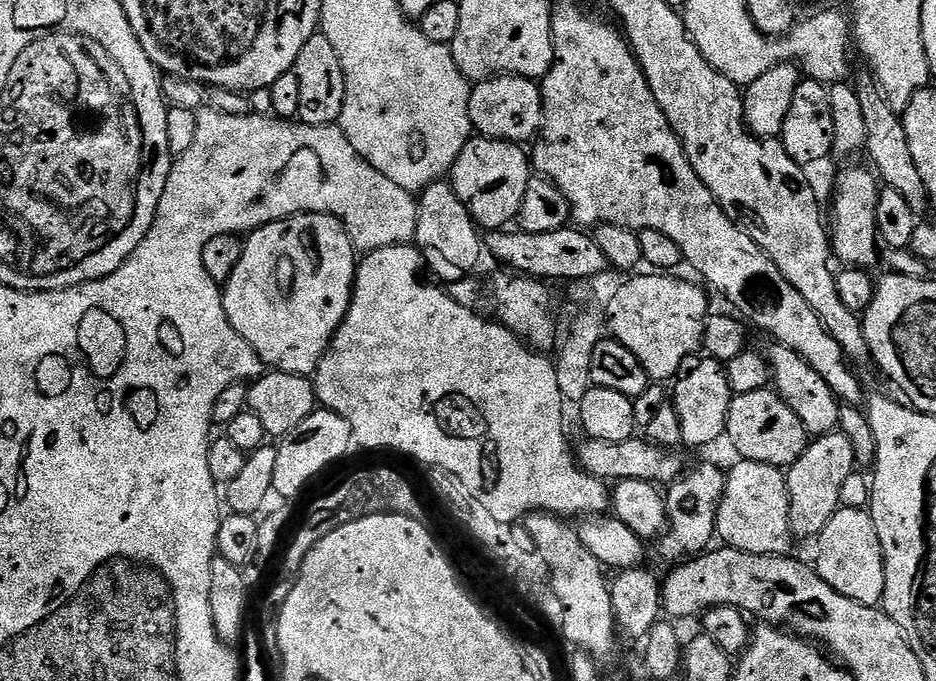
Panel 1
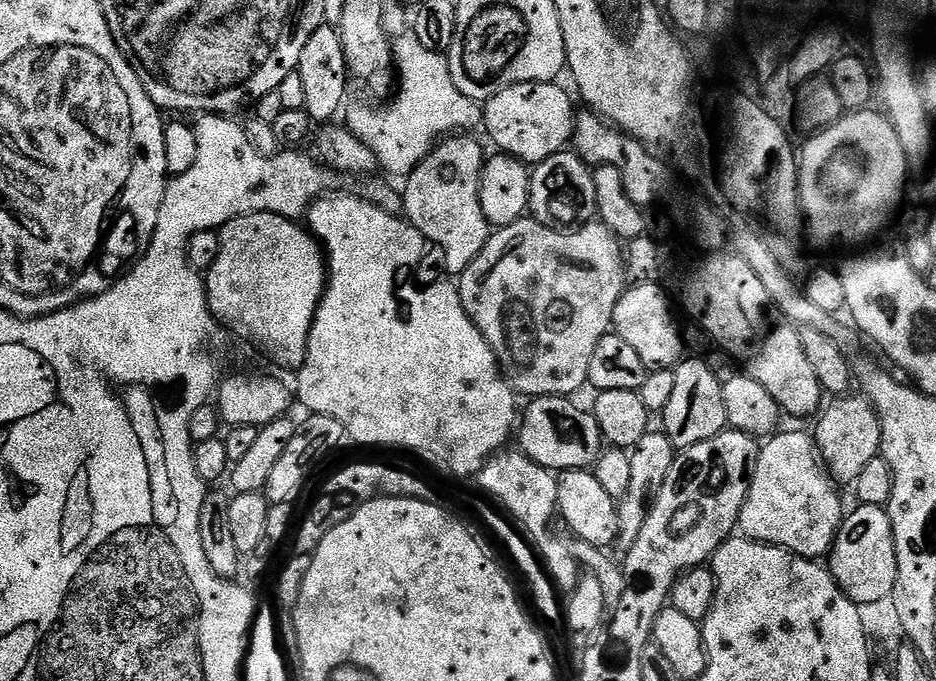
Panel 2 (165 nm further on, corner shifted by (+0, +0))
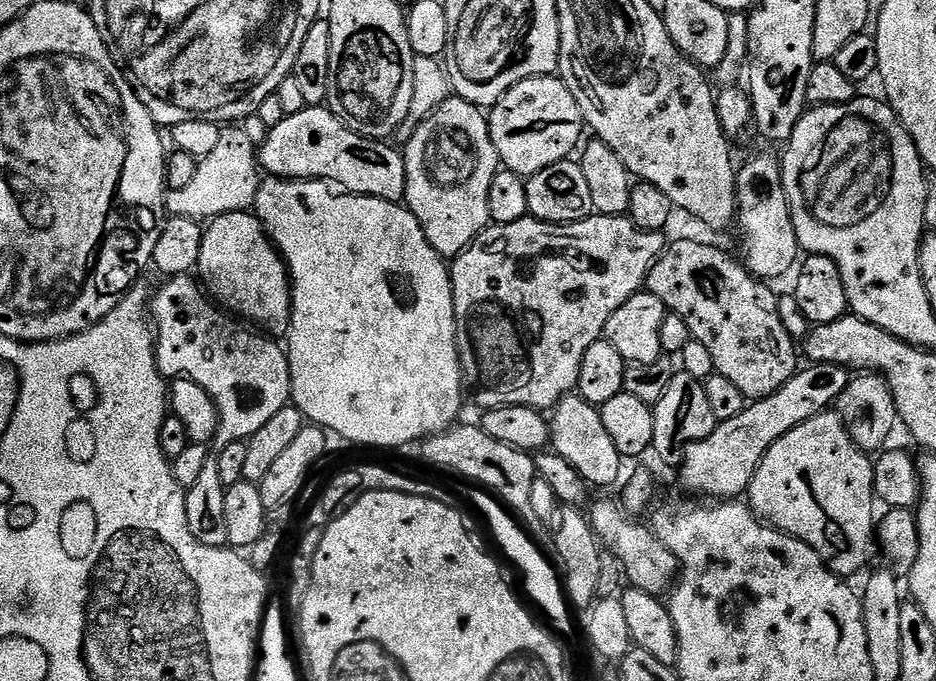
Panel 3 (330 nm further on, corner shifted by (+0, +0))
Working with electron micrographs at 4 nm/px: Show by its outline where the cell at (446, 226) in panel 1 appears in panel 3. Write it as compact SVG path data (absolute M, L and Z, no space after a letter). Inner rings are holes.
M452 94L442 106L435 108L421 124L415 125L412 137L402 148L404 164L408 168L406 206L423 226L430 246L442 257L455 258L471 246L473 240L489 227L490 188L497 172L501 171L500 155L490 138L487 115L476 105Z

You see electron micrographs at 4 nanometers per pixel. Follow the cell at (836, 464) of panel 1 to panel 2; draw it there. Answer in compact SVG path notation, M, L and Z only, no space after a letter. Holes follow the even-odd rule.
M849 394L833 399L831 403L829 408L827 405L819 413L818 419L815 421L817 424L816 432L814 431L814 443L827 475L833 481L839 482L841 480L842 483L851 485L858 478L858 474L862 474L863 468L870 462L874 462L874 458L880 455L880 423L872 404L864 399L863 395Z

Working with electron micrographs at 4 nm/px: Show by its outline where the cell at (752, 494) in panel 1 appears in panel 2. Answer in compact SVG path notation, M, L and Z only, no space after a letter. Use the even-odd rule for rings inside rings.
M777 431L760 449L752 471L752 480L748 484L746 502L742 506L738 532L741 537L756 540L760 544L773 544L790 550L796 556L819 561L831 553L840 522L846 515L846 507L844 508L843 502L840 501L839 494L832 489L833 481L822 467L813 437L809 433L807 436L804 432L784 431Z

